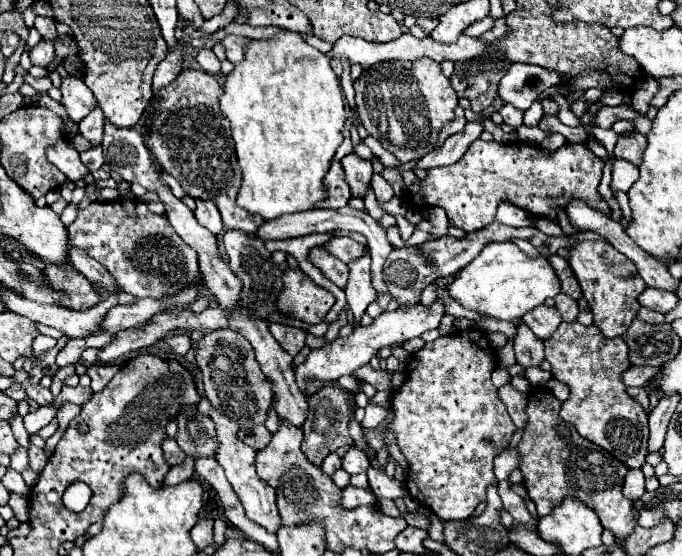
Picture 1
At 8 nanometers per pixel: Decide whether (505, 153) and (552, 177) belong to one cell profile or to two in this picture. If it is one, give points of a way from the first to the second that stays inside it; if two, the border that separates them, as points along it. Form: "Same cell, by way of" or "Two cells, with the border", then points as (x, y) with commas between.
Same cell, by way of (521, 179), (544, 175)

